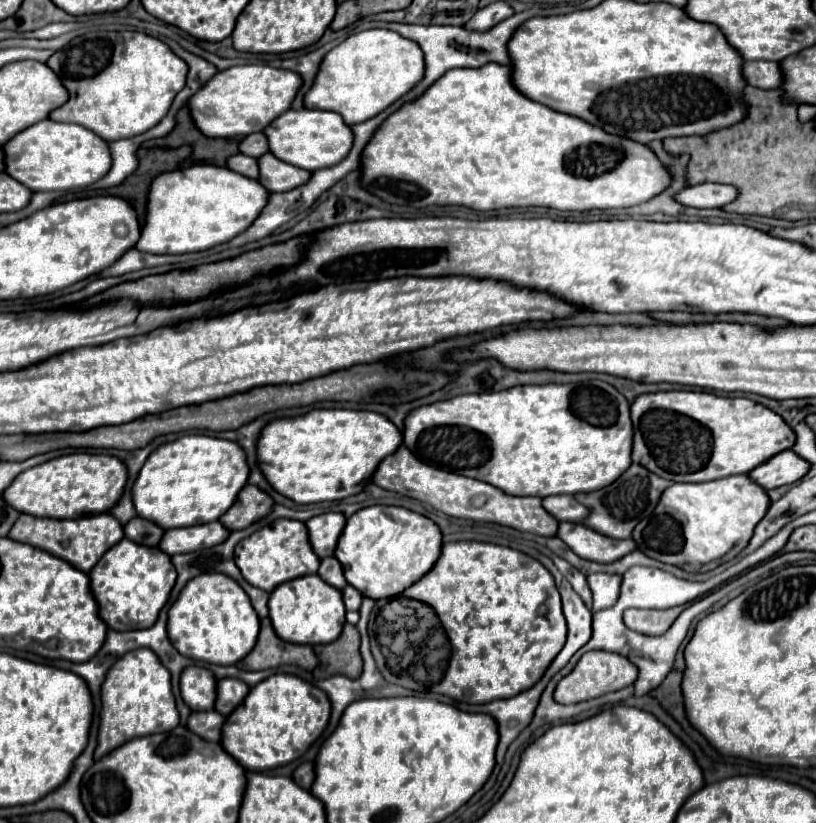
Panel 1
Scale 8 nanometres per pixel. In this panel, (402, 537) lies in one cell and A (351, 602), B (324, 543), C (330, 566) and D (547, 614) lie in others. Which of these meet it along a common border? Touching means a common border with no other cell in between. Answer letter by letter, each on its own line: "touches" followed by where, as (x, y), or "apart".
A: touches (356, 588)
B: touches (339, 536)
C: touches (342, 569)
D: touches (414, 581)

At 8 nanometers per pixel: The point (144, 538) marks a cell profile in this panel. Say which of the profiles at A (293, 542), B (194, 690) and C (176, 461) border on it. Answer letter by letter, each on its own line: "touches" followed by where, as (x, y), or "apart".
A: apart
B: apart
C: touches (151, 521)

